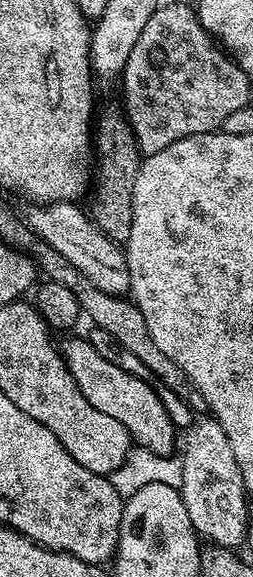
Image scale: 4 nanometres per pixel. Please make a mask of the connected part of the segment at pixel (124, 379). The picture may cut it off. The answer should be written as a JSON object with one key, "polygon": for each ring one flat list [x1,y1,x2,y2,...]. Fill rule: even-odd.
{"polygon":[[88,337,69,338,65,343,60,343,59,349,65,367,71,372,79,392,83,392,83,400,87,400,91,408,99,408,99,412,119,420,119,424,127,428,130,439,142,450,172,455,178,449,179,427,173,423,171,416,167,416,153,382,139,380,139,376,131,376,131,372,115,368,111,360,103,360]]}

